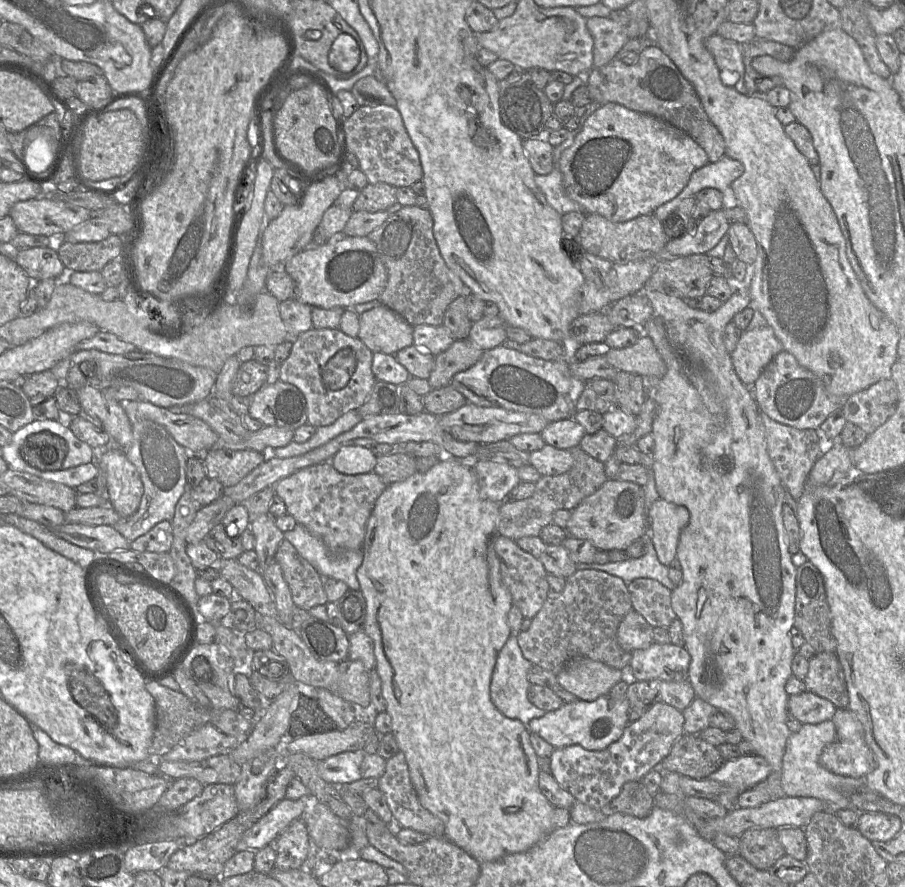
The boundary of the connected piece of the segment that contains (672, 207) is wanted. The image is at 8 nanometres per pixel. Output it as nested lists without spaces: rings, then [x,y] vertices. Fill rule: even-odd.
[[[724,155],[717,162],[708,162],[705,166],[695,170],[685,188],[672,200],[662,204],[652,213],[658,220],[662,221],[669,214],[675,212],[679,204],[688,197],[694,197],[704,188],[715,188],[726,194],[727,203],[730,202],[730,186],[742,175],[743,164],[735,159]]]

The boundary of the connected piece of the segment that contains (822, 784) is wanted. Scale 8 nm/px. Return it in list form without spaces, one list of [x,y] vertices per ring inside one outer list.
[[[832,720],[818,724],[803,724],[798,732],[792,733],[786,743],[781,771],[781,786],[785,796],[811,797],[827,804],[827,810],[835,813],[838,809],[850,807],[849,795],[864,785],[864,778],[838,775],[822,767],[820,756],[826,746],[836,739],[836,728]]]

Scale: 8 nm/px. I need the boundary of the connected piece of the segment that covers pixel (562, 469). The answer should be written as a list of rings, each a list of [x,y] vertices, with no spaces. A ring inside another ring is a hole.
[[[546,444],[540,450],[530,452],[529,464],[542,476],[560,475],[571,469],[574,458],[570,449],[558,449]]]

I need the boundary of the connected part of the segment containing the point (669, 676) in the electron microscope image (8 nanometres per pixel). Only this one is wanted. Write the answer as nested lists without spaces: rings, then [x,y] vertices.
[[[652,643],[646,649],[631,652],[629,666],[638,681],[660,679],[684,682],[689,680],[691,656],[685,647],[672,643]]]

